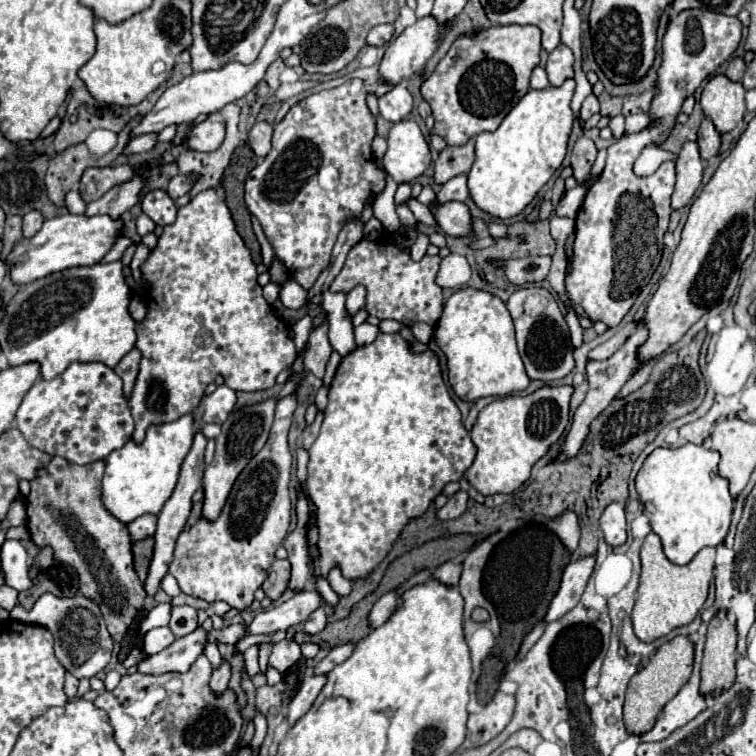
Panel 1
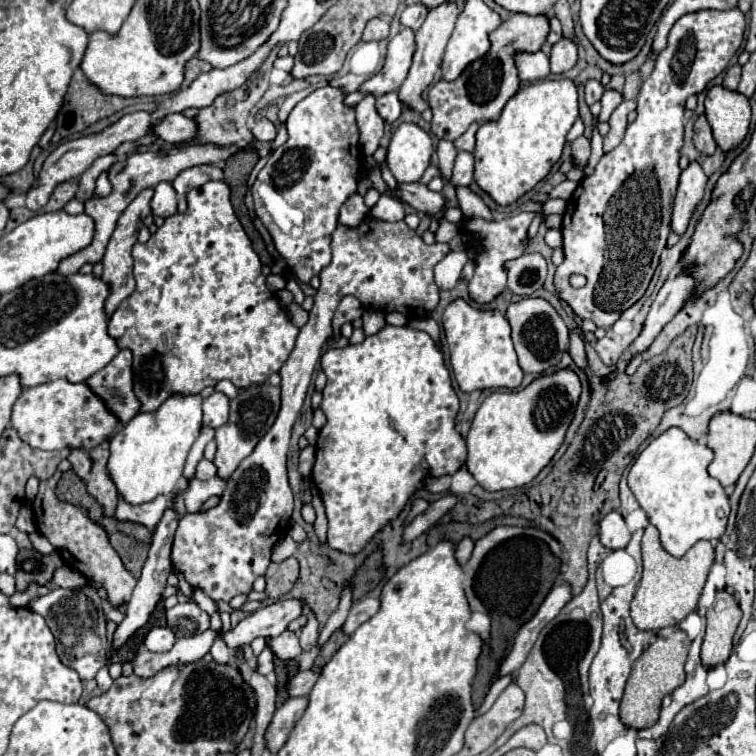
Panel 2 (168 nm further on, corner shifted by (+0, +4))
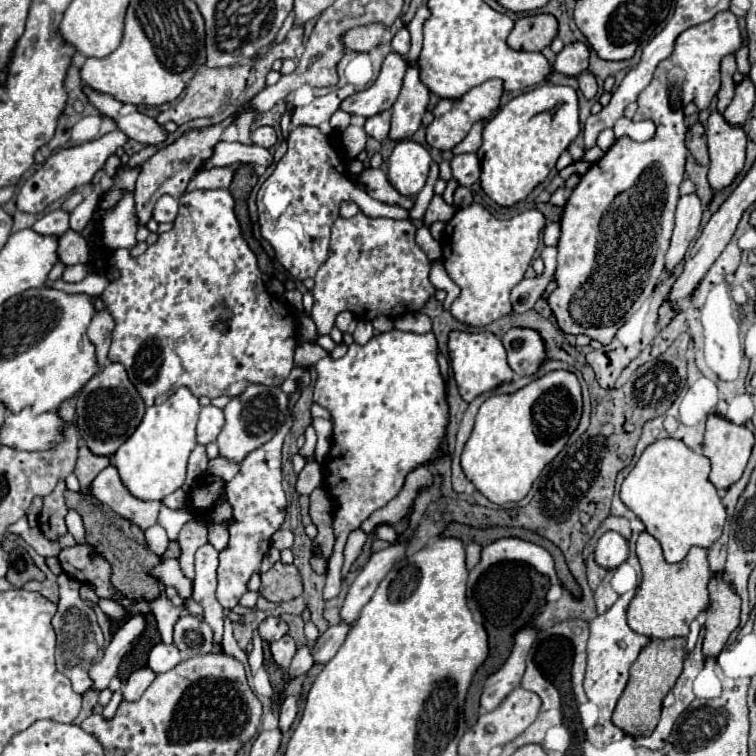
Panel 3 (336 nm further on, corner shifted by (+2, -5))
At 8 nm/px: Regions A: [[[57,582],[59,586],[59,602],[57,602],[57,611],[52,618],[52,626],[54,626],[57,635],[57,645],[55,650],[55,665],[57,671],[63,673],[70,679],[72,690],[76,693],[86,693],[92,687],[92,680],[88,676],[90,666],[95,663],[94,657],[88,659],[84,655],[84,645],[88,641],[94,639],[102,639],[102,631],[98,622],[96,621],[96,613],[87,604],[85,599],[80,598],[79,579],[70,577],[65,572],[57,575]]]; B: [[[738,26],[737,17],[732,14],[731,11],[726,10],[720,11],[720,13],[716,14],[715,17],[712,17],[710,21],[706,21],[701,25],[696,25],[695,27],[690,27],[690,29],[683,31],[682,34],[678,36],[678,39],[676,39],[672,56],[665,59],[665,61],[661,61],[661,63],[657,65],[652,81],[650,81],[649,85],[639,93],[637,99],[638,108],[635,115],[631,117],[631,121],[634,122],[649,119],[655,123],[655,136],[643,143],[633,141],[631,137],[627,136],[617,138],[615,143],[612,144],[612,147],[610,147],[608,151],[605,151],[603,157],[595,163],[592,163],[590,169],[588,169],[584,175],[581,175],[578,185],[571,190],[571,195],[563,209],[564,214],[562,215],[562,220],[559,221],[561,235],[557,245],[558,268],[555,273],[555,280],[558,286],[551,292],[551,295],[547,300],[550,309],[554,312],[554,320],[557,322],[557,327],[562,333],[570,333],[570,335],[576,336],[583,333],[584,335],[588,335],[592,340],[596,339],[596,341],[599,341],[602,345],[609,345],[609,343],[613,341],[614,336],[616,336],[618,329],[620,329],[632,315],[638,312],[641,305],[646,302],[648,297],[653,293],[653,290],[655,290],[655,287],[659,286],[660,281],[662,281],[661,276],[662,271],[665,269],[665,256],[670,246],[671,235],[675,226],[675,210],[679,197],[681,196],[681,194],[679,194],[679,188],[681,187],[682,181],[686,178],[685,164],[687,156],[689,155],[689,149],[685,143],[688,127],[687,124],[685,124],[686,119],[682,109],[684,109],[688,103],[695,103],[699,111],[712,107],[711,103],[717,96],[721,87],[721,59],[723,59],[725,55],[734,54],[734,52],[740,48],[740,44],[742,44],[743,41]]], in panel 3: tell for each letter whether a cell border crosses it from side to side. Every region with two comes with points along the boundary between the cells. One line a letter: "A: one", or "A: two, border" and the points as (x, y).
A: one
B: one

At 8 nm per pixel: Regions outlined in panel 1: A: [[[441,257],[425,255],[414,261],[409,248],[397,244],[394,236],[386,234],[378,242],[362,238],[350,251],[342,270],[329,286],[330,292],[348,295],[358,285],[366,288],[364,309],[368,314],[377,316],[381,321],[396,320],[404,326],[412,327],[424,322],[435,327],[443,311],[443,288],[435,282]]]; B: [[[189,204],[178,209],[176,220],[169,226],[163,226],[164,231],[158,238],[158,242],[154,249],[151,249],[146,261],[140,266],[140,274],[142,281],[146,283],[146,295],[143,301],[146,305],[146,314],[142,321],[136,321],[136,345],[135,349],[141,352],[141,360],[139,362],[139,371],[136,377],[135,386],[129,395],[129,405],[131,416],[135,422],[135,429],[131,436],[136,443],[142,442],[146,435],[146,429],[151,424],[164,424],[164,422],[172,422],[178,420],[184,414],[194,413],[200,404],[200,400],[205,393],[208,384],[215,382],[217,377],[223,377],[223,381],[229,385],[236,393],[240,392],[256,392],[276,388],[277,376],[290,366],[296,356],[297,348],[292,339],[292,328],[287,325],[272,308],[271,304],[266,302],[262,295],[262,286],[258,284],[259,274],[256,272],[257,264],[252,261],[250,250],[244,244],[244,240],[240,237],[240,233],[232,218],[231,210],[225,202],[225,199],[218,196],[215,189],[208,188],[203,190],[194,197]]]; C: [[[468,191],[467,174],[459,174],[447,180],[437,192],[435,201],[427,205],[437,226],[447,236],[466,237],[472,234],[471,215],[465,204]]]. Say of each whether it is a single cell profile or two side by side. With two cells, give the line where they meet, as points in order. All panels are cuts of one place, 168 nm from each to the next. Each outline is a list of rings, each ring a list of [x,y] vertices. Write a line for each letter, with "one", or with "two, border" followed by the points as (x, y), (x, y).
A: one
B: one
C: two, border (435, 201), (459, 200), (464, 202)

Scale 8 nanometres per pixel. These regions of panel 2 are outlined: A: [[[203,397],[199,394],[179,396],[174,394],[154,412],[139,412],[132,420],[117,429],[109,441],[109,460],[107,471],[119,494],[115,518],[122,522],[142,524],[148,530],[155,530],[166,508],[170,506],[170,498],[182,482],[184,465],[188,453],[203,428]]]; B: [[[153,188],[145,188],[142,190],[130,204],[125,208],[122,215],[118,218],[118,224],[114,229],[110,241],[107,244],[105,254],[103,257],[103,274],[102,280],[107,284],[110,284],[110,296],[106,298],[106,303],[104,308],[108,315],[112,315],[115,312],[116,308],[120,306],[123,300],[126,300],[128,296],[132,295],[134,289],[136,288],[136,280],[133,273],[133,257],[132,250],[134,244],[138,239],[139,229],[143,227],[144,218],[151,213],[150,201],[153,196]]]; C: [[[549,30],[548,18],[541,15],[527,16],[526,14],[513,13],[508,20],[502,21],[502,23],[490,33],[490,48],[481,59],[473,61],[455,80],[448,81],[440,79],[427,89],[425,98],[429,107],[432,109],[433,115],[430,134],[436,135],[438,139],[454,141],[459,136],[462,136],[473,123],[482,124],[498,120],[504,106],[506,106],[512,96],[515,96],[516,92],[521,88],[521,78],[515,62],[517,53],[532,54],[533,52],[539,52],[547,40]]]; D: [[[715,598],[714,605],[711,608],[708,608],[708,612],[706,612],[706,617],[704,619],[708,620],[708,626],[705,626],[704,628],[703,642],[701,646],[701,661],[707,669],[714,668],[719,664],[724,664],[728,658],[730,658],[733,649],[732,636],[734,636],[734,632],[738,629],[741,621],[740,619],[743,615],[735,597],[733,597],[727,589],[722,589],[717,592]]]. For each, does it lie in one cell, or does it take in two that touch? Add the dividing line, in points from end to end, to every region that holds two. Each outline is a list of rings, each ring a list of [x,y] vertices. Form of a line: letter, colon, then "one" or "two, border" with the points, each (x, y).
A: two, border (119, 497), (131, 505), (144, 503), (162, 494), (169, 498)
B: one
C: one
D: one

